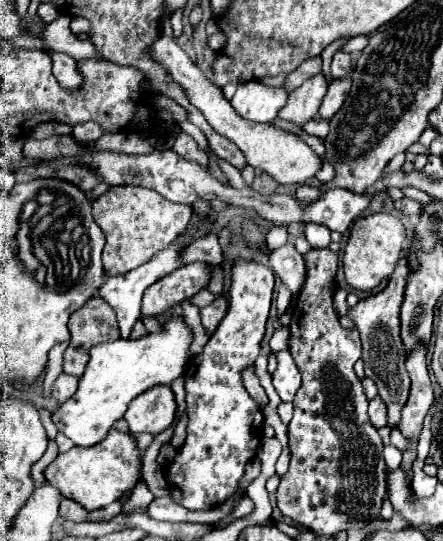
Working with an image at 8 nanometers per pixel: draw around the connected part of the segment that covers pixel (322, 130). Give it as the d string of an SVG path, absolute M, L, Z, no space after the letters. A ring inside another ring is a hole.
M314 117L314 119L312 119L312 121L308 121L308 123L306 123L302 129L306 131L308 135L316 135L316 137L324 139L324 137L328 135L328 121Z

